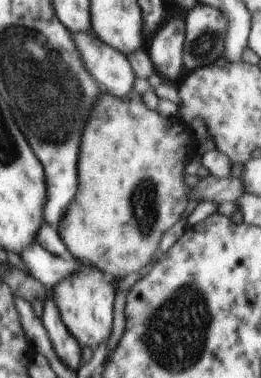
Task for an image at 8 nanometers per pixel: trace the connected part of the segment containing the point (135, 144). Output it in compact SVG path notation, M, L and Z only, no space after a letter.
M104 91L82 141L79 173L82 189L59 225L60 235L74 257L102 270L115 281L124 279L128 273L142 271L148 263L158 259L164 233L180 221L190 203L186 165L196 155L197 144L188 124L177 116L165 119L157 110L150 111L137 92L132 91L128 97L116 97Z

